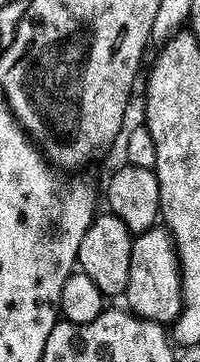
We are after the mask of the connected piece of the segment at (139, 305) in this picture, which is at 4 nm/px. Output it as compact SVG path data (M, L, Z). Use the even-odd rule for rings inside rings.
M155 224L144 233L134 235L124 301L125 309L130 313L163 324L172 324L182 311L182 269L178 266L178 253L165 225Z

